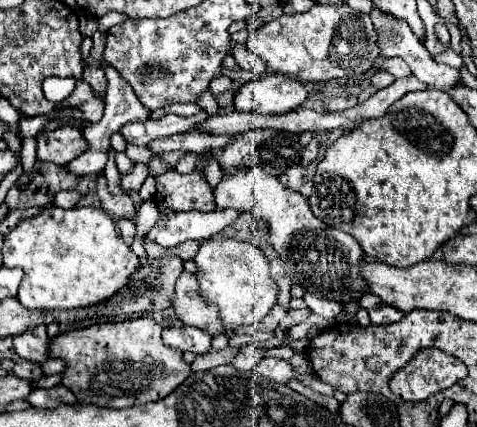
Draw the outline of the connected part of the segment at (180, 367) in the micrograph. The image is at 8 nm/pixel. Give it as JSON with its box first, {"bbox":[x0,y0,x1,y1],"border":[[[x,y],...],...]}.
{"bbox":[49,317,189,409],"border":[[[153,317],[91,325],[55,337],[49,351],[51,357],[61,357],[67,363],[63,385],[69,387],[81,403],[123,409],[167,397],[189,375],[189,365],[181,359],[183,353],[165,347],[161,331]]]}

